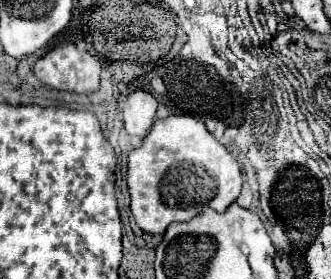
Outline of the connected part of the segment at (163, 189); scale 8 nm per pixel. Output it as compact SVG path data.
M170 115L154 121L150 133L144 137L142 147L132 149L128 155L128 191L132 197L130 209L138 227L150 235L164 235L170 223L190 221L206 207L224 213L230 203L236 201L242 189L240 165L232 159L228 149L206 129L206 125L190 115Z

